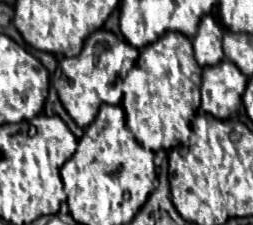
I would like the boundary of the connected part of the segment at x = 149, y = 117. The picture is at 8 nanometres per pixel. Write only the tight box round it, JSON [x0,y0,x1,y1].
[121,32,201,150]

